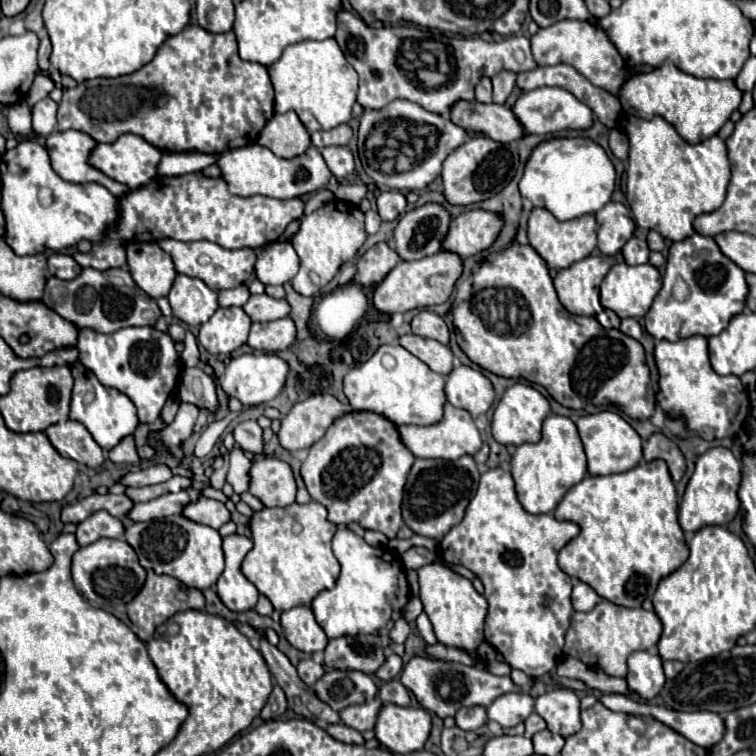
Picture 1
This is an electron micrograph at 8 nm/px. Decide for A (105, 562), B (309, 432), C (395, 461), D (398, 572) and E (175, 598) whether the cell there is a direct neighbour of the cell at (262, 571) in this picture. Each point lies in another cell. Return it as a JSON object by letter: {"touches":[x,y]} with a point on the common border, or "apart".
{"A":"apart","B":"apart","C":{"touches":[326,511]},"D":{"touches":[338,564]},"E":"apart"}

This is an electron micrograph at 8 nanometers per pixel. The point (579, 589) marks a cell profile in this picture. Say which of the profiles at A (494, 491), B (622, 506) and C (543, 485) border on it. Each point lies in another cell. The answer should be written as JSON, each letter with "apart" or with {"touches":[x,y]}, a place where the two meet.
{"A":{"touches":[570,596]},"B":{"touches":[590,586]},"C":"apart"}

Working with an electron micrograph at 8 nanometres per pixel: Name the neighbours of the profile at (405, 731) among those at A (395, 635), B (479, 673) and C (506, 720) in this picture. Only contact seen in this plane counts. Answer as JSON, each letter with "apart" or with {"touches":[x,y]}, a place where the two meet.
{"A":"apart","B":{"touches":[426,709]},"C":"apart"}

